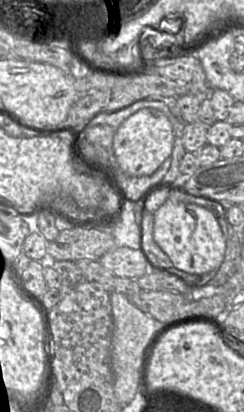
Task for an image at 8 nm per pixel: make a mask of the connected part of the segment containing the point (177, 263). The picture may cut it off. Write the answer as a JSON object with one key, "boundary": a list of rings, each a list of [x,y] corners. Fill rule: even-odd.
{"boundary":[[[167,199],[154,213],[153,238],[175,268],[191,274],[214,272],[225,257],[226,239],[216,216],[197,204]]]}

